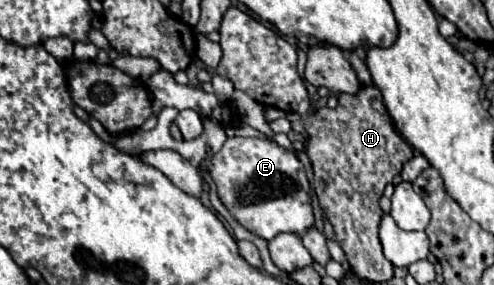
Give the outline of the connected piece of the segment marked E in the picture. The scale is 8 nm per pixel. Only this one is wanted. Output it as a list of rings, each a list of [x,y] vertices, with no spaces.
[[[229,137],[221,151],[199,167],[211,175],[217,195],[231,217],[251,233],[269,241],[283,231],[301,235],[313,227],[315,217],[303,163],[277,143],[257,137]]]

